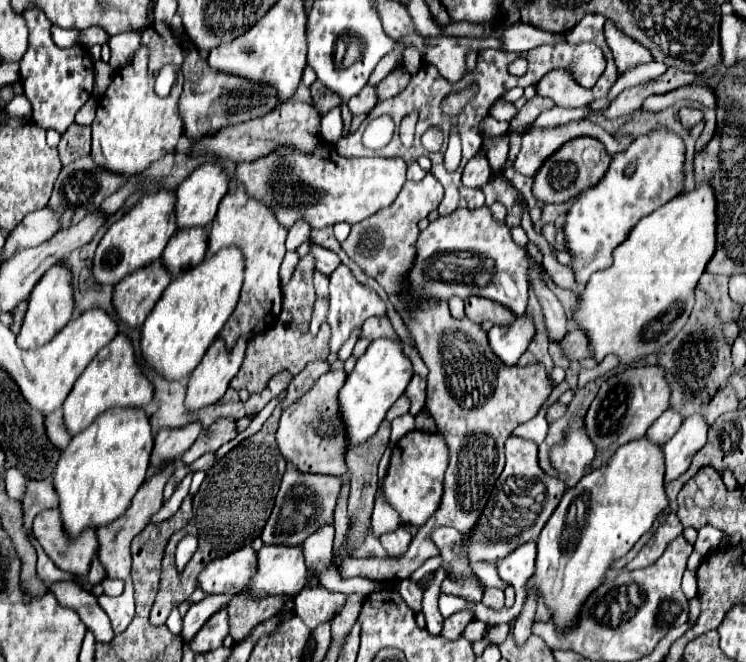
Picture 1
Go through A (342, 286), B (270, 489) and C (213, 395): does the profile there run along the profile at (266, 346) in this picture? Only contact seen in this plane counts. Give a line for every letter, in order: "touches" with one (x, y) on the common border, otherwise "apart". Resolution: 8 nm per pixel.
A: touches (330, 336)
B: touches (308, 363)
C: touches (244, 354)

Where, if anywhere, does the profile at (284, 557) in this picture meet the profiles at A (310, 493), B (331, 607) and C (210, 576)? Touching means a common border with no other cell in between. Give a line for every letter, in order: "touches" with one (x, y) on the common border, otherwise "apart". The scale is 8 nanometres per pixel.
A: touches (281, 544)
B: touches (299, 592)
C: touches (253, 572)

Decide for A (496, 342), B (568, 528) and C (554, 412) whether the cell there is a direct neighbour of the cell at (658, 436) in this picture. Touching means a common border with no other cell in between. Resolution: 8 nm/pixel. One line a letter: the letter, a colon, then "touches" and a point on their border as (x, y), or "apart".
A: apart
B: touches (653, 440)
C: apart

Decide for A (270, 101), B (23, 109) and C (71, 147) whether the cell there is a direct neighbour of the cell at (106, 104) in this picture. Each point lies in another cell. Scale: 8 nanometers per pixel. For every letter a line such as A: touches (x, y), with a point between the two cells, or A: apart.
A: touches (181, 92)
B: apart
C: touches (90, 140)

